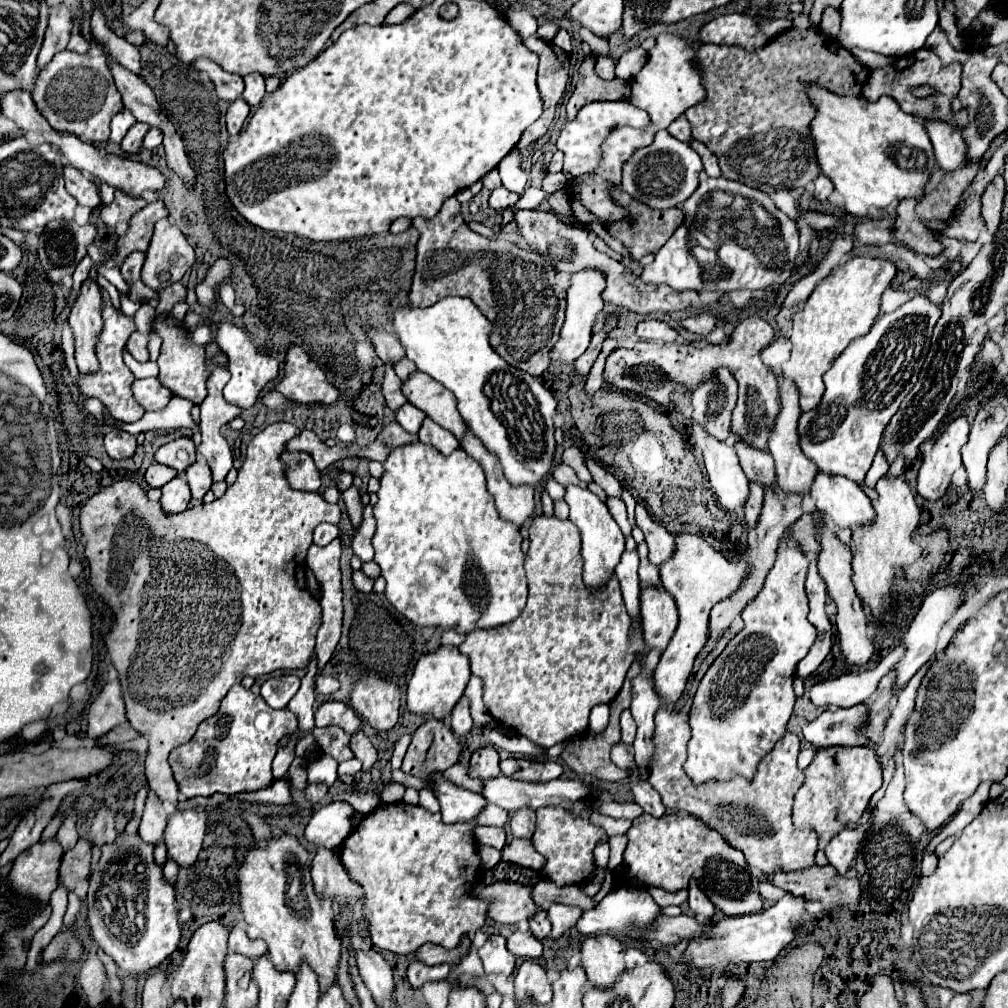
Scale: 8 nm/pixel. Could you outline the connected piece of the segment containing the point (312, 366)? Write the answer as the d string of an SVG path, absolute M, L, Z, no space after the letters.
M289 344L285 354L283 378L277 380L275 390L283 392L287 398L299 400L303 404L319 400L323 404L333 404L339 400L339 388L329 382L325 366L315 362L307 350L299 344Z

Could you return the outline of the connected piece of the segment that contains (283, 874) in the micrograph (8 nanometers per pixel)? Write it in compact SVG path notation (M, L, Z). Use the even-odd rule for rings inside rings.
M287 834L269 842L267 848L255 846L245 854L245 862L239 866L237 878L241 910L249 928L247 932L241 928L231 930L229 952L243 954L251 960L257 960L269 952L269 958L279 972L299 972L297 968L301 962L307 962L317 974L319 990L327 992L335 982L341 940L337 938L339 934L333 926L331 902L321 900L313 892L309 864L307 850ZM257 938L263 938L267 944Z

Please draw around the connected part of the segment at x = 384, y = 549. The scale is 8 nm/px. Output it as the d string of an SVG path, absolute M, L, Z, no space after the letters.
M415 442L395 448L383 466L385 474L381 476L379 502L373 506L377 520L373 560L387 580L387 600L417 626L441 626L443 630L461 634L491 630L517 620L527 602L521 534L519 528L499 518L479 462L463 448L457 448L451 456L441 456L437 448Z

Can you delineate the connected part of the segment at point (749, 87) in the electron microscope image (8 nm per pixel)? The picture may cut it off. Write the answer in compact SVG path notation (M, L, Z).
M789 28L751 54L743 52L737 46L721 44L703 44L697 52L697 66L705 88L705 100L685 112L687 120L691 122L691 134L717 154L721 172L727 178L747 184L751 188L759 188L765 194L777 190L805 188L821 174L815 156L815 142L811 140L809 130L817 108L805 90L811 86L821 86L835 94L861 96L861 90L869 80L869 70L861 66L851 52L847 52L835 38L813 28Z

